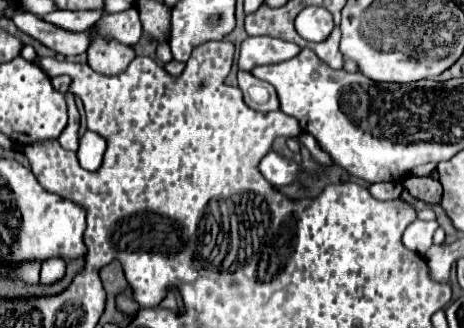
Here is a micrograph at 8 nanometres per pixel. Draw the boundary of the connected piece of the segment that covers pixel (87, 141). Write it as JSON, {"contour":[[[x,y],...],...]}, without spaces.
{"contour":[[[87,131],[81,137],[81,145],[79,145],[79,151],[77,151],[77,157],[81,167],[87,169],[87,171],[97,171],[99,165],[103,163],[105,147],[107,147],[105,141],[97,133]]]}

